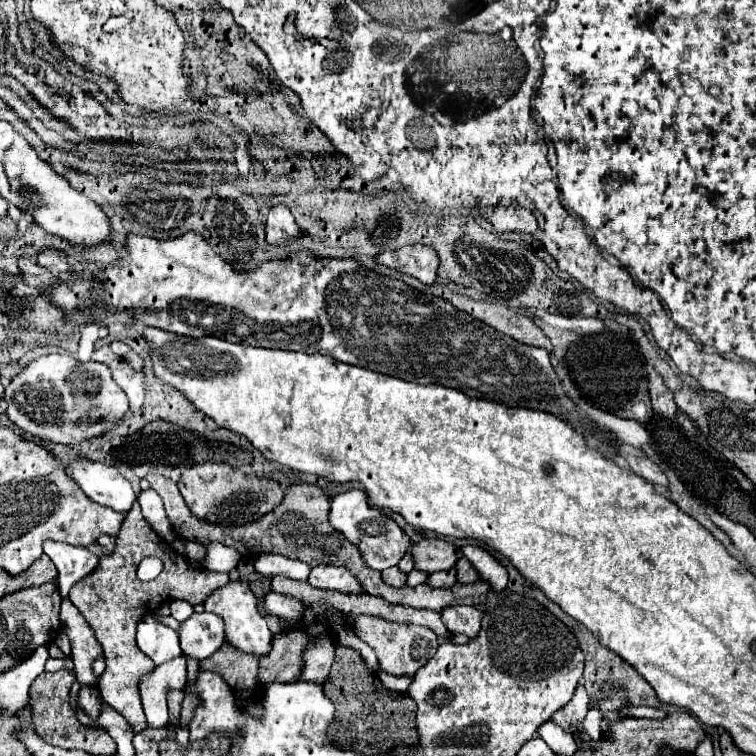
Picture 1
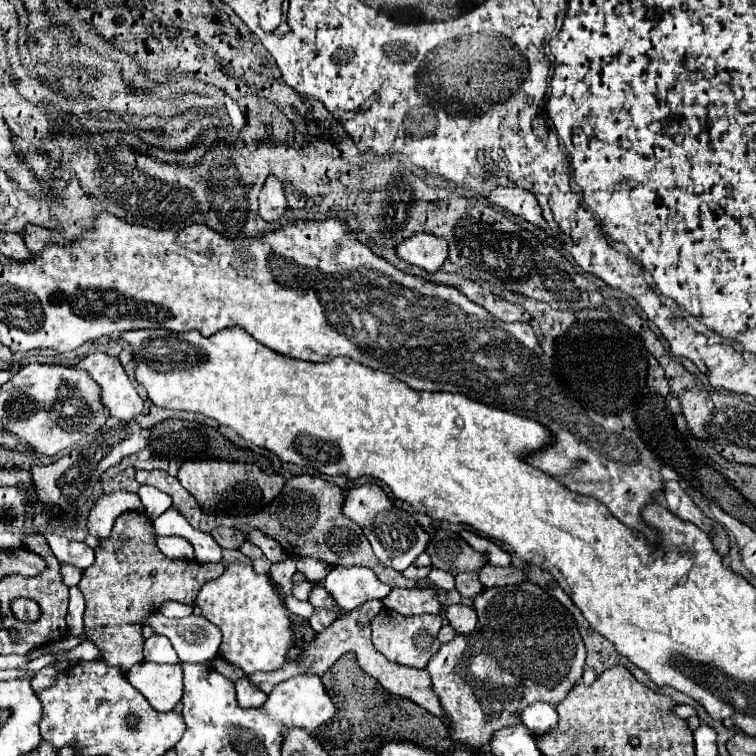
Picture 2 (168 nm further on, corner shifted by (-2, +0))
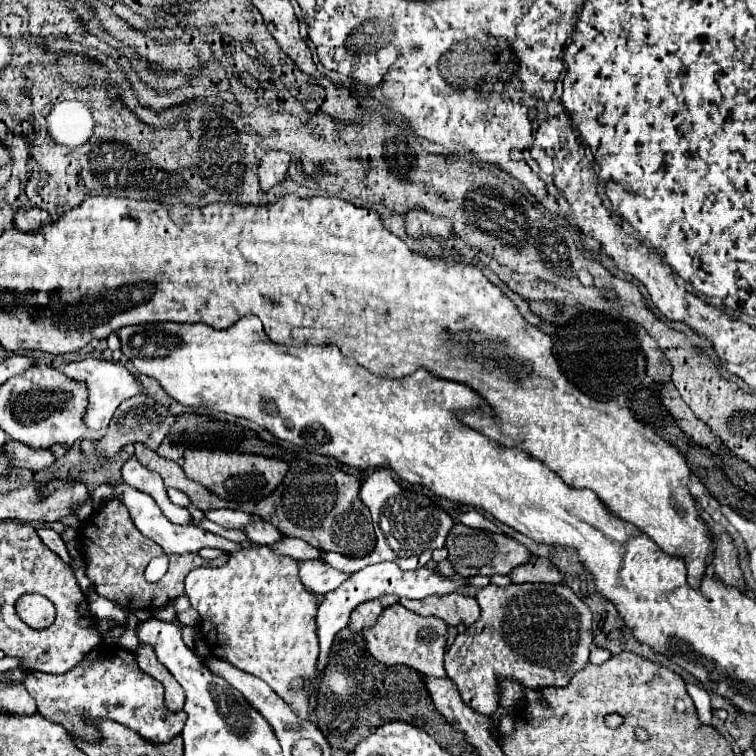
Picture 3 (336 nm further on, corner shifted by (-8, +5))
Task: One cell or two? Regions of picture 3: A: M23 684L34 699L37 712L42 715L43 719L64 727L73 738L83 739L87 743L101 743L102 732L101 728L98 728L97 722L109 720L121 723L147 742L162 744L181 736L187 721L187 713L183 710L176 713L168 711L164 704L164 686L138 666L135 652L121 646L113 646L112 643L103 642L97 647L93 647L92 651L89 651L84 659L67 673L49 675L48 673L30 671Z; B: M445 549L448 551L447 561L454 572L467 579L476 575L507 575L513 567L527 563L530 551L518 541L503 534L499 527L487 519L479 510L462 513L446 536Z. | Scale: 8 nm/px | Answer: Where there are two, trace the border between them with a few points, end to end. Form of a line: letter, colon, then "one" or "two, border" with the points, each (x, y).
A: one
B: two, border (456, 521), (475, 529), (490, 532), (500, 531)

